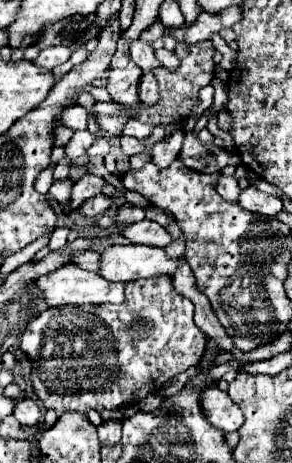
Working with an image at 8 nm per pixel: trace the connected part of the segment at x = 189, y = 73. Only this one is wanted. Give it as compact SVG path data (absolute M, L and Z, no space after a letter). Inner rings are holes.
M200 41L200 43L178 43L174 53L180 59L180 67L176 71L168 71L166 67L158 67L154 71L156 79L158 79L158 93L160 99L156 105L146 107L144 103L140 103L138 107L134 107L136 111L136 119L148 125L170 125L170 123L182 123L190 117L192 107L198 103L198 91L208 85L214 79L214 55L216 55L216 47L212 45L212 41Z

